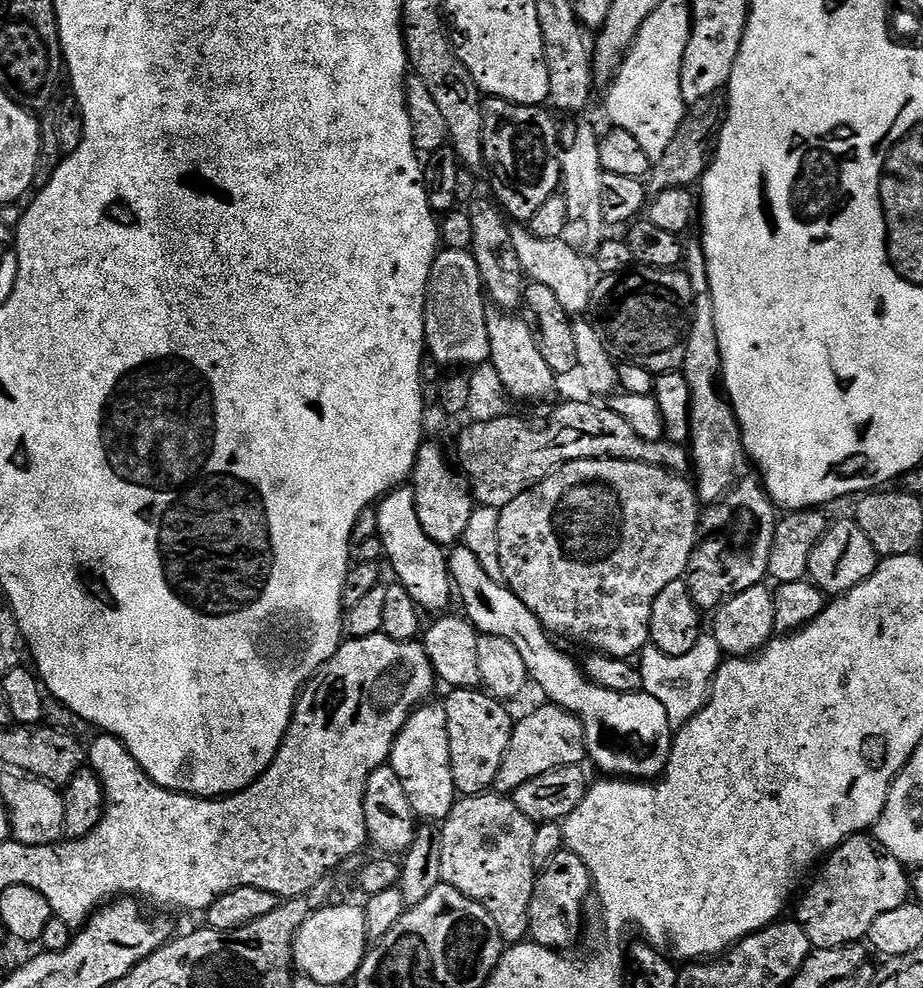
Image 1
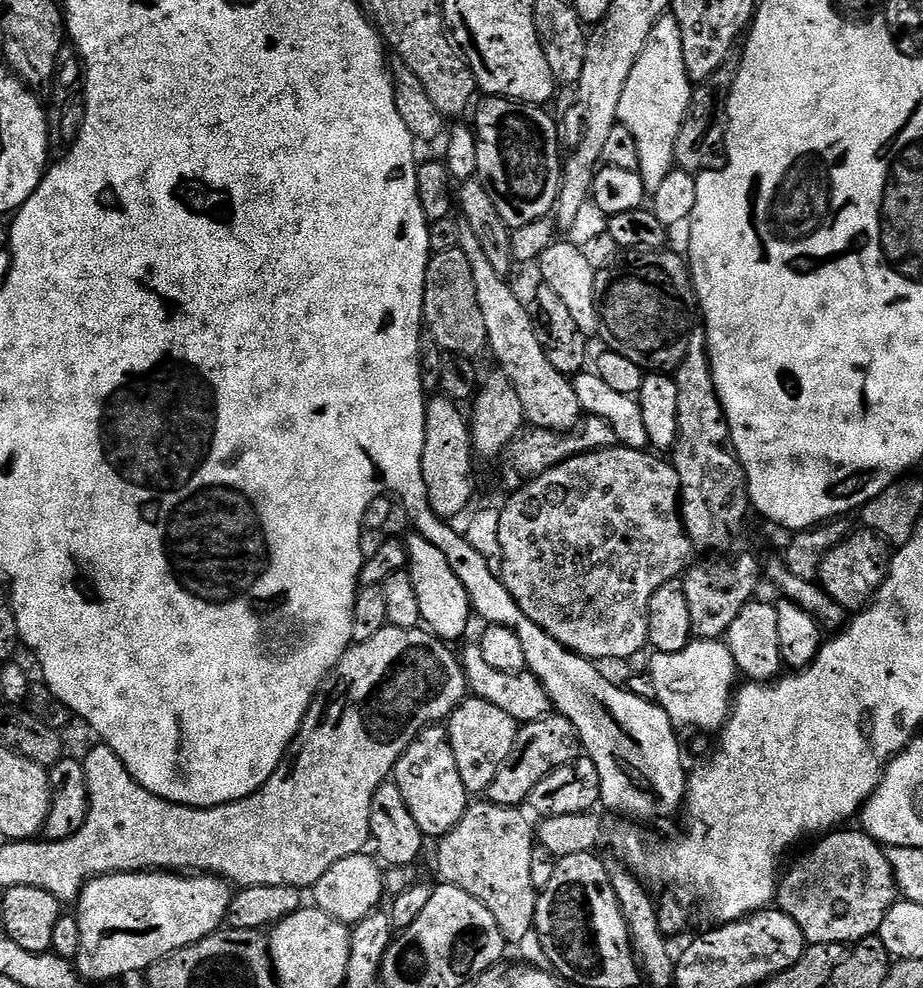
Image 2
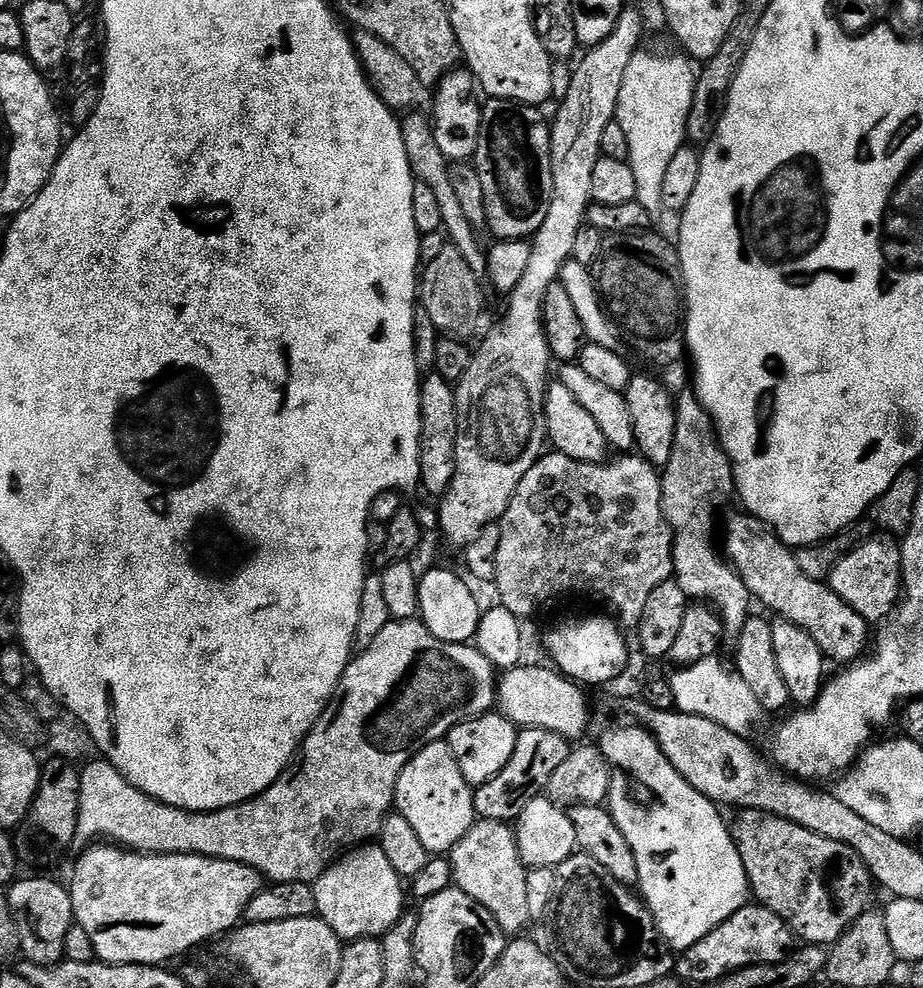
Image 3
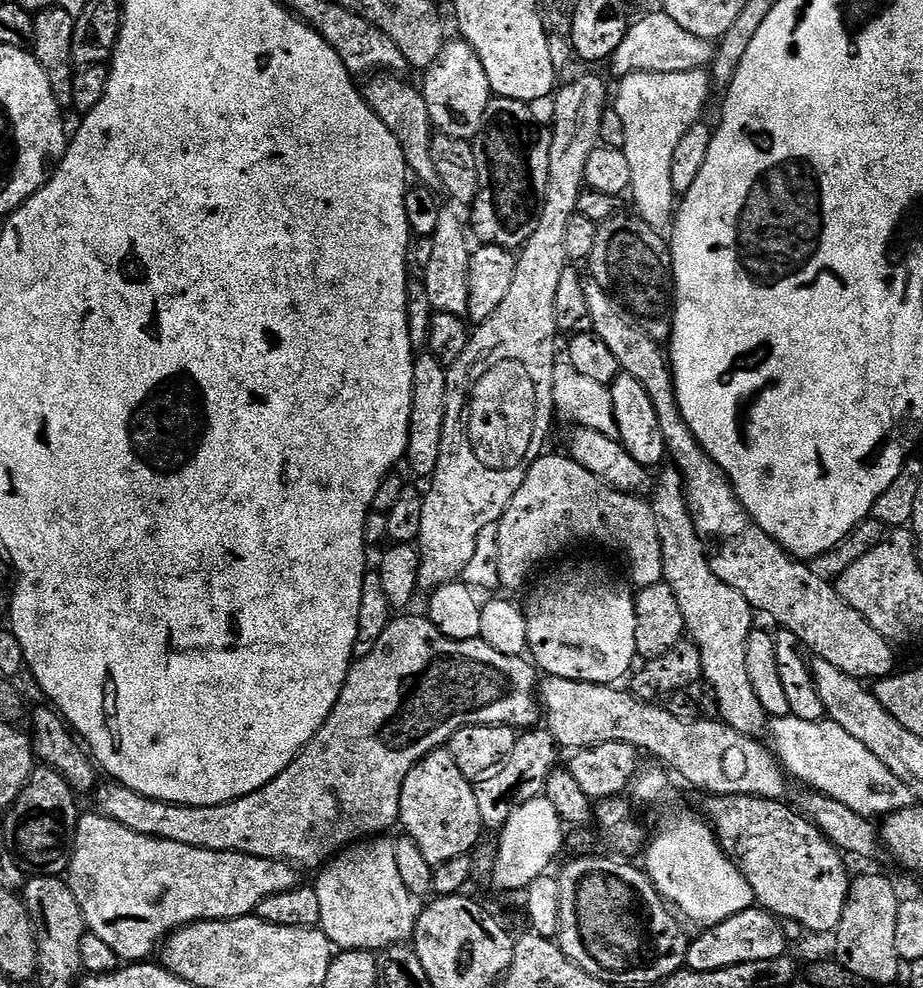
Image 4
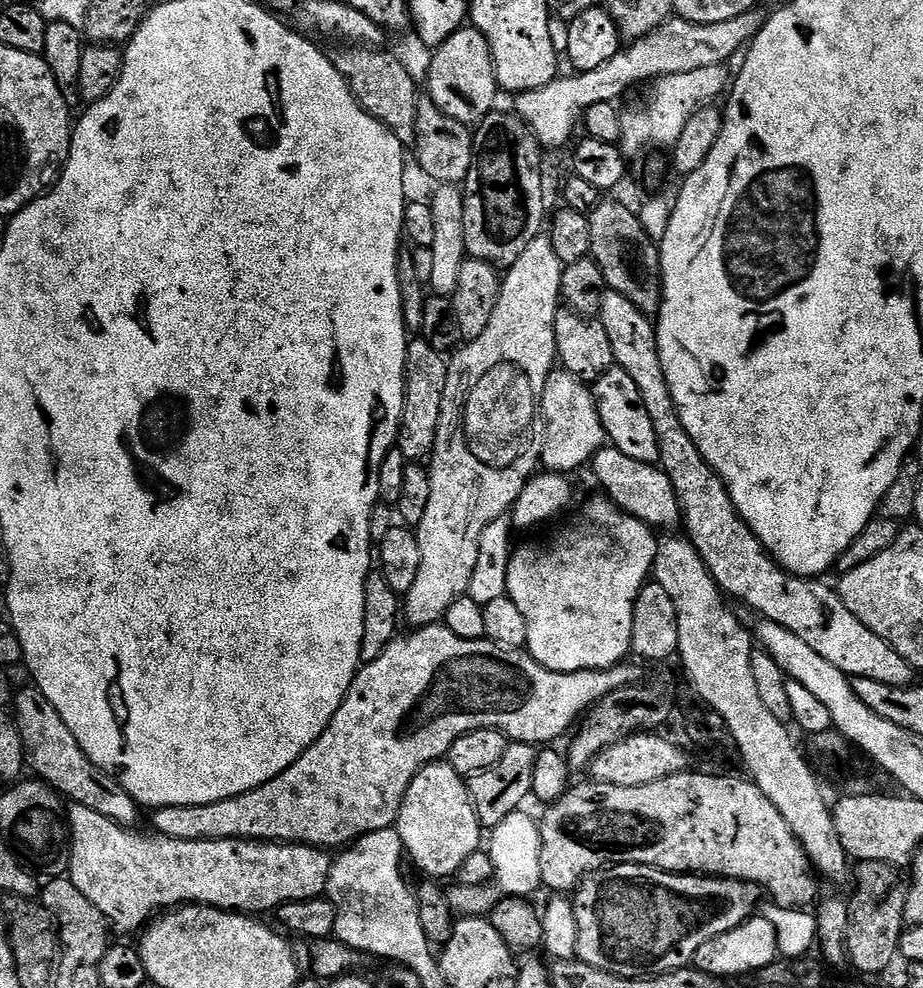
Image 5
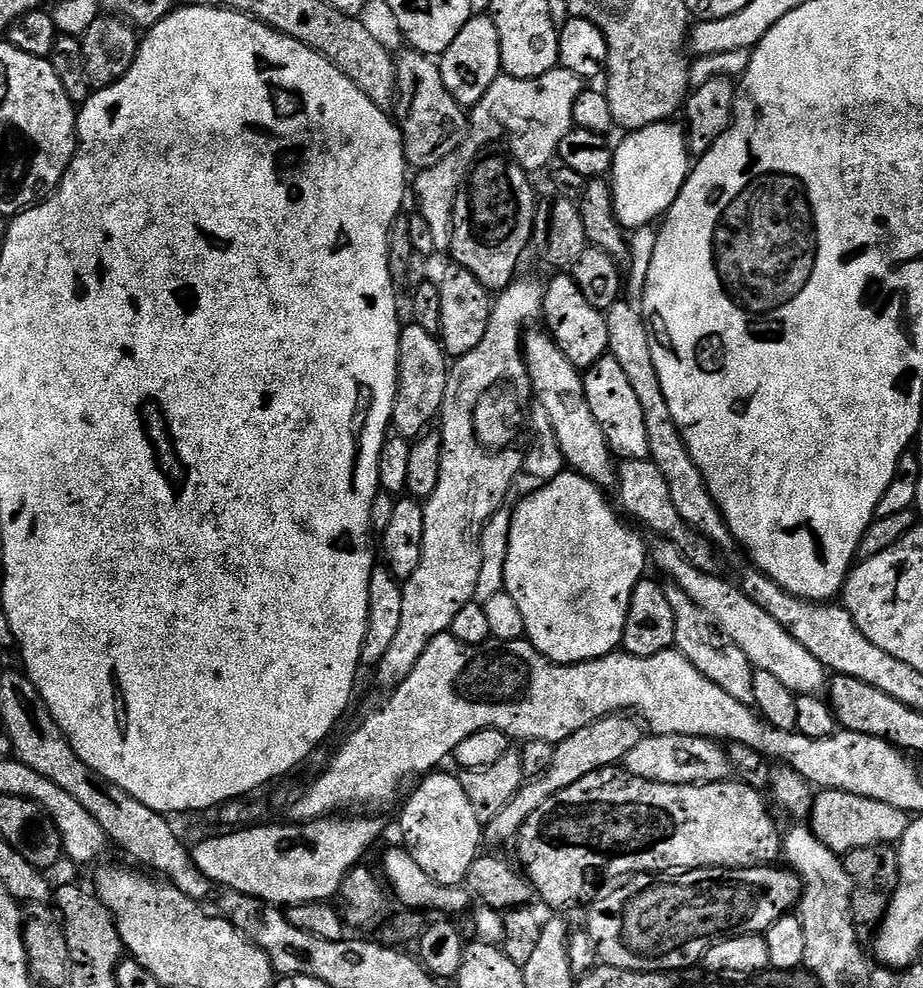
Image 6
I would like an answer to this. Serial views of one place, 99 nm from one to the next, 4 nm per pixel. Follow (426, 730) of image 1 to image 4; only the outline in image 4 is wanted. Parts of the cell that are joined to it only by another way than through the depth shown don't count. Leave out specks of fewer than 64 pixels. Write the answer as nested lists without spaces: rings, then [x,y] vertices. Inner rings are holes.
[[[447,747],[438,748],[422,758],[414,770],[406,774],[398,824],[401,829],[404,827],[403,835],[418,842],[418,850],[422,850],[426,862],[434,866],[450,862],[450,858],[468,856],[481,843],[480,832],[485,831],[485,826],[478,814],[478,798],[473,781],[467,780],[462,770],[458,770]]]

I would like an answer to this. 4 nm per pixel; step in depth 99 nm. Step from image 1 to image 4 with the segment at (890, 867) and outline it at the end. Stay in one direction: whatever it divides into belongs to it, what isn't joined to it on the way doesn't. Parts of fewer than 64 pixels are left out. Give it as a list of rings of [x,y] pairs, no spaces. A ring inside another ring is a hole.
[[[713,796],[707,802],[707,815],[714,825],[720,846],[738,866],[746,882],[750,882],[756,895],[756,904],[781,921],[796,920],[805,933],[835,933],[848,901],[850,875],[840,849],[820,833],[807,815],[795,816],[787,808],[787,803],[763,800],[757,796]]]

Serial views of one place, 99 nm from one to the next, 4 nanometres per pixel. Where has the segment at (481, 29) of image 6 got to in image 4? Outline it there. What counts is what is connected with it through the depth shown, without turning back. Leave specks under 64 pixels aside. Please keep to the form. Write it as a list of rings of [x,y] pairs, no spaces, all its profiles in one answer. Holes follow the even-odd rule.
[[[462,38],[449,39],[442,54],[423,73],[422,91],[430,109],[433,129],[455,140],[475,141],[487,120],[486,106],[493,100],[490,78],[482,67],[482,58]]]

